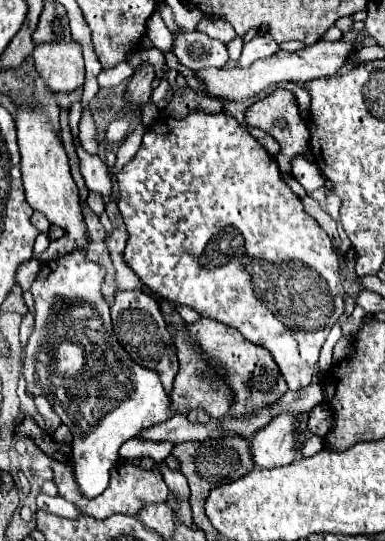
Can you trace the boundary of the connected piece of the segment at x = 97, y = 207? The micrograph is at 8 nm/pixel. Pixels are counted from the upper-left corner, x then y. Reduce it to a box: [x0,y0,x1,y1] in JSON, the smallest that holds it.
[86,191,104,215]

